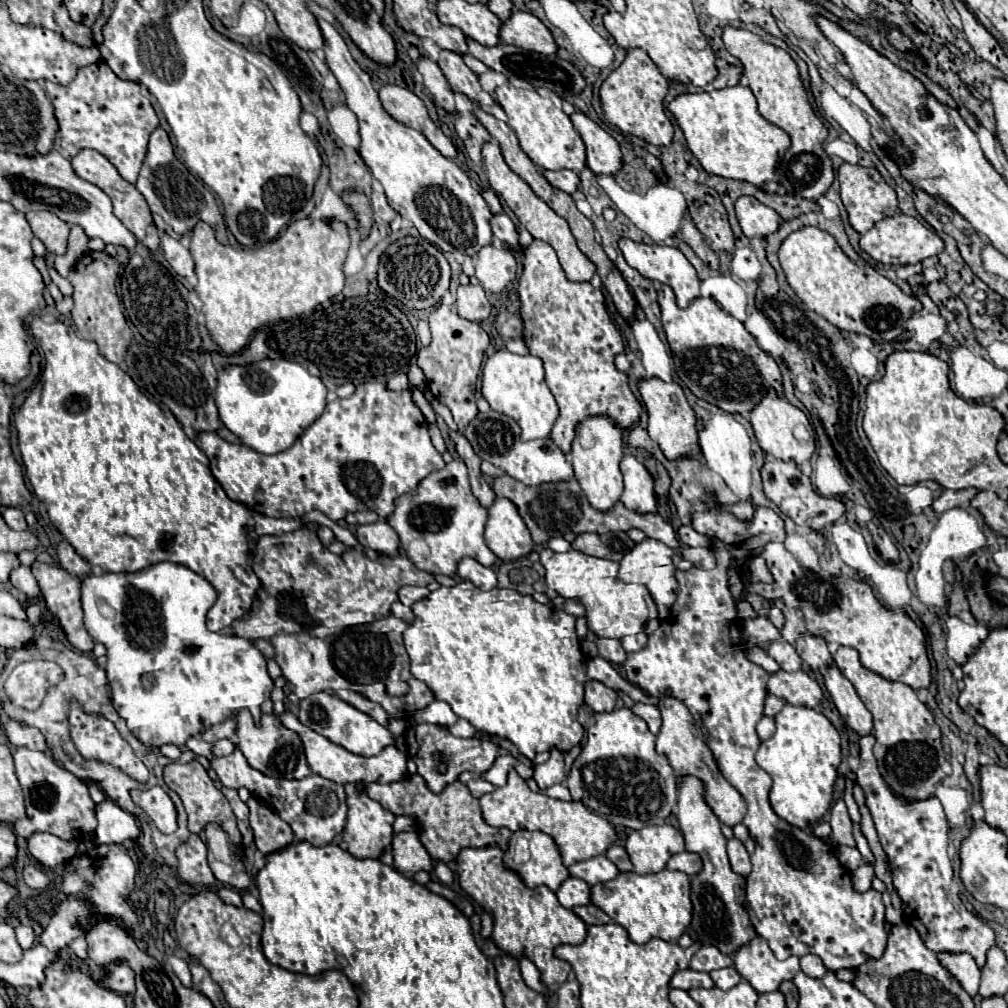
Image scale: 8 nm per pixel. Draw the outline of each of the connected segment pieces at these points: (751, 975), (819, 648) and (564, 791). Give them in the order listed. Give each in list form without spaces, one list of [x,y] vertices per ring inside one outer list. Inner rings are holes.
[[[758,936],[734,956],[734,968],[758,994],[766,994],[778,990],[780,982],[792,980],[800,964],[796,956],[778,960],[768,942]]]
[[[808,634],[800,636],[798,644],[796,644],[796,652],[802,658],[806,672],[818,672],[818,670],[830,668],[834,664],[826,642],[816,636],[808,636]]]
[[[565,781],[548,788],[544,791],[544,793],[549,797],[556,798],[562,801],[572,800]]]

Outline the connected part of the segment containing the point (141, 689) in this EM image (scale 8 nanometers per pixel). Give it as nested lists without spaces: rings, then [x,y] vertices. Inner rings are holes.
[[[160,562],[154,566],[148,566],[144,570],[136,570],[136,572],[120,572],[120,574],[100,574],[100,576],[84,576],[82,578],[82,608],[84,608],[84,624],[86,630],[90,632],[90,636],[96,642],[102,642],[108,650],[108,664],[106,664],[106,676],[112,688],[112,704],[116,708],[116,712],[128,722],[128,728],[132,730],[132,734],[148,748],[152,746],[162,746],[162,744],[174,744],[174,746],[182,746],[190,736],[200,736],[202,730],[208,730],[210,726],[224,722],[228,718],[232,718],[240,708],[248,708],[254,716],[254,724],[260,724],[260,704],[264,700],[270,698],[272,692],[272,678],[268,676],[266,670],[266,658],[254,648],[254,644],[246,638],[238,638],[238,636],[224,636],[224,634],[214,634],[206,628],[206,614],[208,610],[214,606],[216,602],[216,590],[212,588],[212,584],[202,578],[200,574],[192,572],[186,566],[174,564],[174,562]],[[104,602],[112,608],[112,616],[104,614]]]

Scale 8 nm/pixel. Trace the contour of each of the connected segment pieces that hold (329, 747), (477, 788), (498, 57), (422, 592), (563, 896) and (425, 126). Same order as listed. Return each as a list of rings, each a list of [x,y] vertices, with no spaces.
[[[284,712],[280,716],[280,722],[288,730],[294,730],[300,736],[300,740],[304,744],[304,754],[306,754],[308,766],[318,776],[324,776],[324,778],[328,778],[332,782],[338,782],[338,784],[348,784],[348,782],[390,784],[390,782],[398,782],[398,780],[404,780],[406,778],[406,754],[400,752],[396,746],[388,746],[380,754],[370,756],[370,758],[364,758],[364,756],[356,756],[352,752],[344,752],[344,748],[340,748],[338,744],[332,744],[328,738],[316,734],[308,726],[300,724],[300,720],[292,712]]]
[[[462,772],[458,776],[458,780],[470,788],[470,794],[474,798],[480,798],[480,796],[484,796],[484,794],[488,794],[488,792],[494,790],[494,786],[490,782],[482,780],[478,774],[472,774],[472,772]]]
[[[468,38],[468,52],[478,58],[480,62],[484,62],[488,68],[502,72],[504,76],[508,76],[510,80],[520,80],[526,82],[530,86],[546,86],[548,90],[552,90],[554,94],[558,94],[560,98],[574,98],[578,92],[584,90],[584,78],[582,74],[574,68],[574,64],[558,58],[558,56],[544,56],[544,54],[536,54],[536,52],[528,52],[510,44],[498,44],[498,46],[482,46],[478,42],[474,42],[472,38]]]
[[[404,586],[404,588],[400,588],[400,592],[398,592],[400,602],[402,602],[404,606],[412,606],[412,604],[416,604],[416,602],[420,602],[420,600],[426,600],[428,594],[430,594],[430,590],[428,590],[428,588],[420,588],[420,586]]]
[[[568,878],[556,890],[556,898],[564,908],[584,906],[590,902],[590,886],[580,878]]]
[[[382,86],[378,90],[378,98],[384,106],[384,110],[398,122],[422,132],[428,142],[446,158],[456,158],[456,148],[450,138],[444,136],[444,132],[432,122],[432,118],[426,112],[424,102],[410,90],[400,86]]]

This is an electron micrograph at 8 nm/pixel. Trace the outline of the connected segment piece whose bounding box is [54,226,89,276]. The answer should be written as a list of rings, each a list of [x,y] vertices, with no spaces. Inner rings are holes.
[[[72,226],[70,230],[70,238],[68,238],[68,250],[62,256],[56,256],[54,268],[58,270],[60,276],[68,276],[70,266],[74,266],[83,255],[88,254],[88,237],[84,230],[80,230],[78,226]]]

